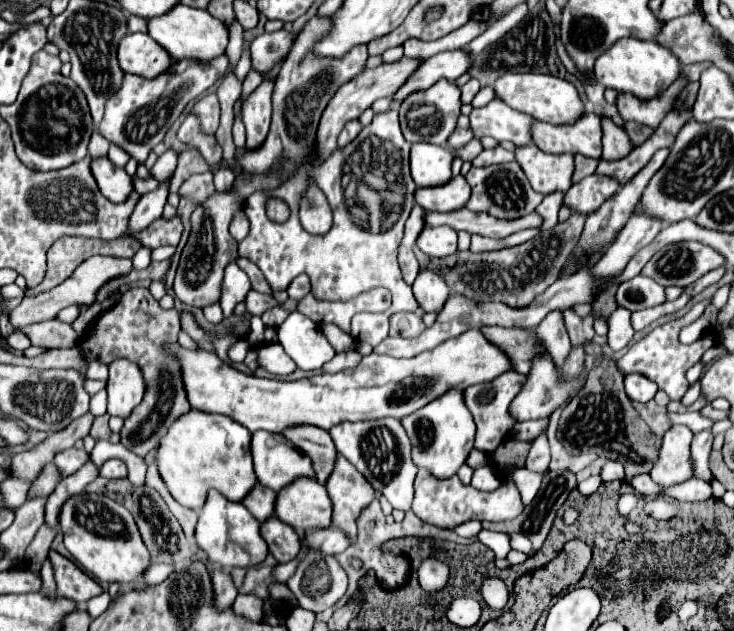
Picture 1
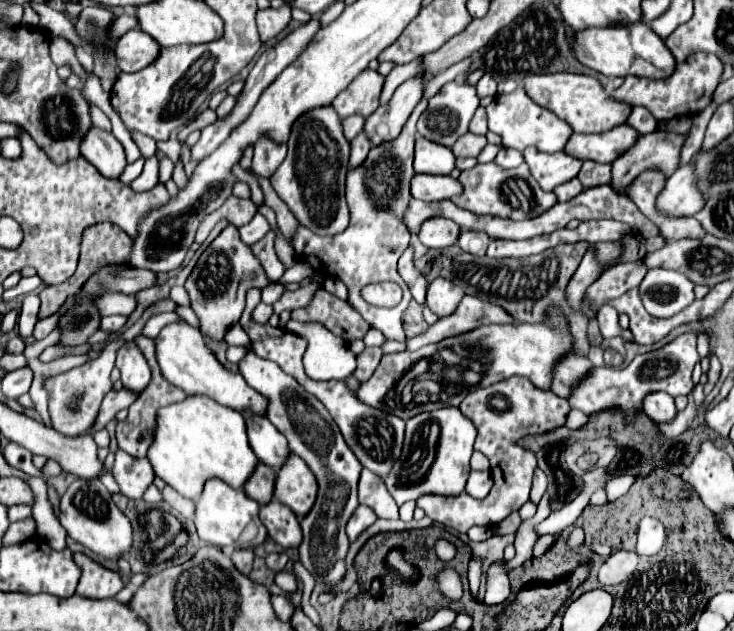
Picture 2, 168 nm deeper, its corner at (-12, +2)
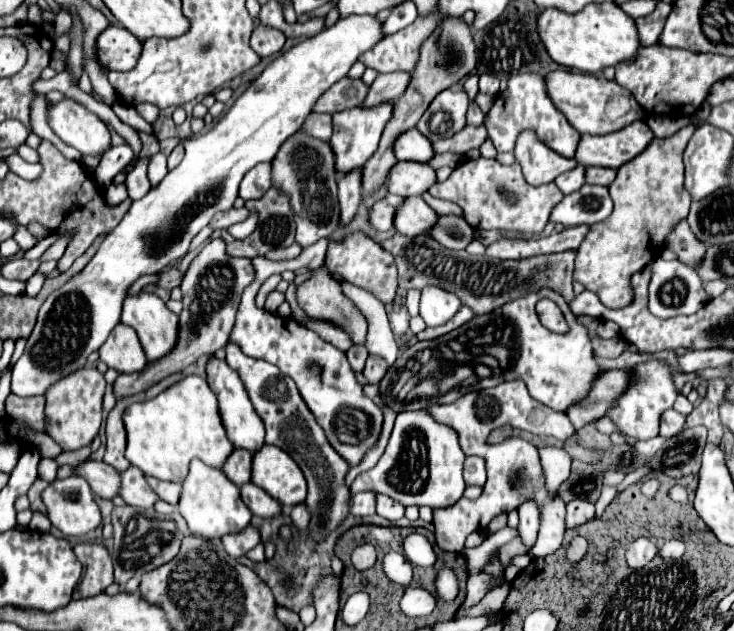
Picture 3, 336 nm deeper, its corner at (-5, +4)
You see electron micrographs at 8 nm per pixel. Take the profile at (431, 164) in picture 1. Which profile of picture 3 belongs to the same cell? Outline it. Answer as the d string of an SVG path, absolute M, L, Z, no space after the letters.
M411 128L409 132L401 134L399 140L395 142L395 156L401 162L411 160L411 162L427 164L435 156L435 150L431 142L417 128Z

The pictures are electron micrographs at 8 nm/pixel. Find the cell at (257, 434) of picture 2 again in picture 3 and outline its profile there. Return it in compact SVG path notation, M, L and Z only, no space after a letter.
M213 358L207 364L207 382L219 400L219 414L221 414L229 440L233 440L231 444L235 448L245 448L251 454L257 452L257 448L261 448L265 444L265 424L261 424L261 418L257 416L257 412L253 412L253 404L241 384L241 378L237 376L237 372L233 372L223 360Z

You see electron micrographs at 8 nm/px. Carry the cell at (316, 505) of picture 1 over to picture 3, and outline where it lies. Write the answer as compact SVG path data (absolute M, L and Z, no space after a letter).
M265 444L253 454L251 480L283 506L297 506L305 502L305 476L295 460L277 446Z

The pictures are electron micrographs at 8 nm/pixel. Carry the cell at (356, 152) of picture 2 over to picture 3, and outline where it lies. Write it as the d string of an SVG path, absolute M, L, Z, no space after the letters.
M361 168L347 172L339 180L339 204L341 204L341 224L351 222L361 202Z

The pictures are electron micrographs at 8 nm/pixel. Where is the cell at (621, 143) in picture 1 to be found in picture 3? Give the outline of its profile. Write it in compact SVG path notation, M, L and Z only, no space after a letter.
M689 124L681 128L681 132L675 132L675 136L669 136L669 140L653 138L641 156L629 160L629 164L623 164L617 170L613 184L609 184L615 208L607 220L591 226L577 250L573 280L595 292L609 308L631 304L633 292L629 278L663 252L665 236L689 212L691 198L683 188L683 150L693 132L695 126Z

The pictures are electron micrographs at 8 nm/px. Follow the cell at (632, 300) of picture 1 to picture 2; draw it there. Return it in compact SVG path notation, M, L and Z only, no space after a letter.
M666 268L648 270L640 284L640 296L644 308L656 318L670 318L696 300L690 278L684 278L682 272Z

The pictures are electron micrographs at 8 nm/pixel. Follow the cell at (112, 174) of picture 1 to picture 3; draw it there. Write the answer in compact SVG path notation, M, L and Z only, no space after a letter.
M65 98L49 108L49 126L83 156L103 156L111 150L111 132L93 112L79 102Z

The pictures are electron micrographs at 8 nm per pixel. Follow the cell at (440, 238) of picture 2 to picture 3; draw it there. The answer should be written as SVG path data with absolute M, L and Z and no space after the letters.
M421 196L405 198L395 214L395 228L403 236L429 234L429 228L433 228L433 224L437 224L437 212Z

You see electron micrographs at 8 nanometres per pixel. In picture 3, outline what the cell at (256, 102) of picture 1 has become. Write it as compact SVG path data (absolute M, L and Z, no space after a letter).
M265 162L265 164L257 164L255 168L251 168L245 176L243 176L243 182L241 182L241 188L239 188L239 196L243 200L249 200L249 198L261 198L271 186L271 164Z

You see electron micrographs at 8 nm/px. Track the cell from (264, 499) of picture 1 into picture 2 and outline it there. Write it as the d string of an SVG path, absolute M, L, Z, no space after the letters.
M260 462L254 468L254 472L248 476L248 482L244 482L244 492L258 504L270 502L272 490L274 490L274 476L276 476L276 472L270 466Z

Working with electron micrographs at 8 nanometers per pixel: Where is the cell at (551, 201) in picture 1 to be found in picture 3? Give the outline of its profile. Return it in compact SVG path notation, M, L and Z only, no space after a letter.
M577 164L573 170L569 170L569 172L561 174L561 176L557 176L557 178L555 178L555 184L557 184L557 188L559 188L563 194L577 192L577 190L585 184L583 174L585 174L585 166Z

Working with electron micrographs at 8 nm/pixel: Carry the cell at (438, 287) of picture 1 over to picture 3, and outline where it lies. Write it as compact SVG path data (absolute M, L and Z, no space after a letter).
M427 286L421 290L421 304L419 314L427 322L427 326L441 326L445 324L455 312L459 310L461 300L447 290L437 286Z

